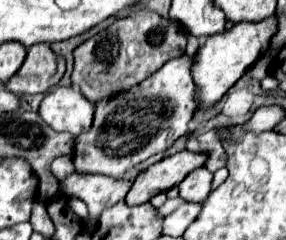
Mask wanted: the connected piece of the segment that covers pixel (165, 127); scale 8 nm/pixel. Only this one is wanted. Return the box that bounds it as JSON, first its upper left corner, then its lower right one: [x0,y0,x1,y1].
[74,55,196,177]

